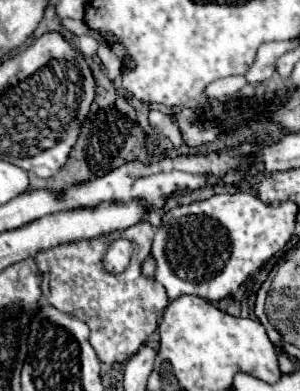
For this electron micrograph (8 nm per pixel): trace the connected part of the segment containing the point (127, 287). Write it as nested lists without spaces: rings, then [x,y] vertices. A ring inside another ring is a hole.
[[[141,221],[109,237],[67,243],[35,255],[37,267],[43,275],[41,289],[45,301],[55,309],[87,323],[91,331],[89,343],[103,363],[129,361],[145,345],[147,337],[157,329],[163,311],[169,305],[165,287],[161,287],[161,283],[157,283],[153,277],[145,277],[141,273],[141,265],[151,251],[153,235],[155,227],[151,227],[147,221]],[[113,239],[129,239],[133,243],[129,267],[121,275],[109,275],[109,271],[103,269],[105,251]]]

